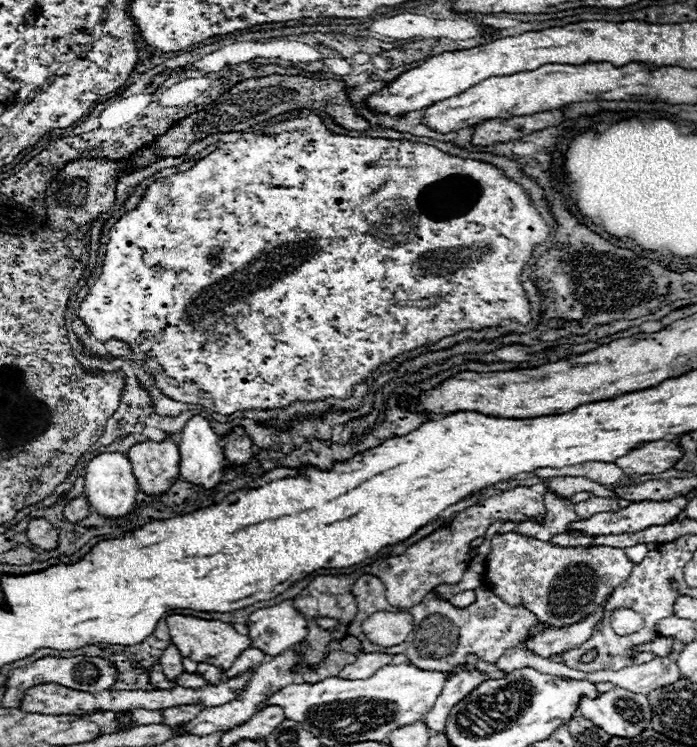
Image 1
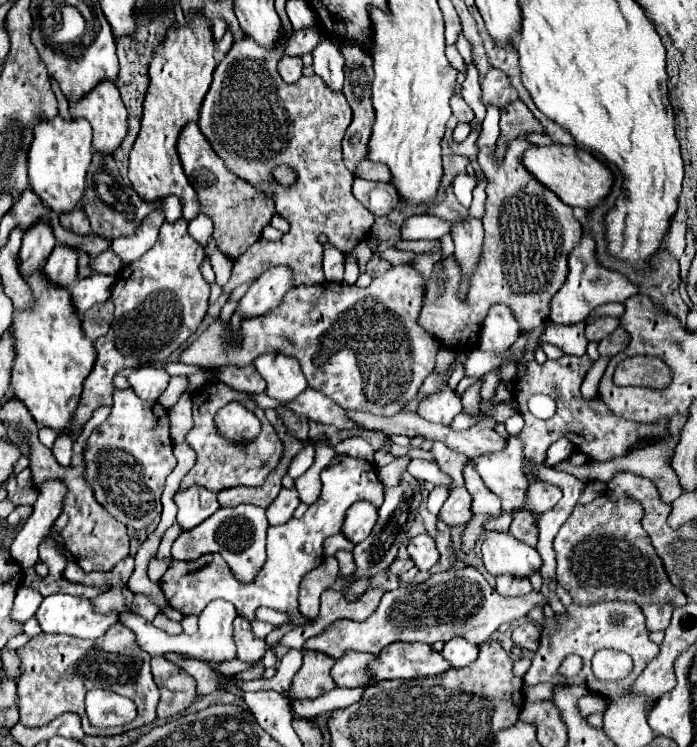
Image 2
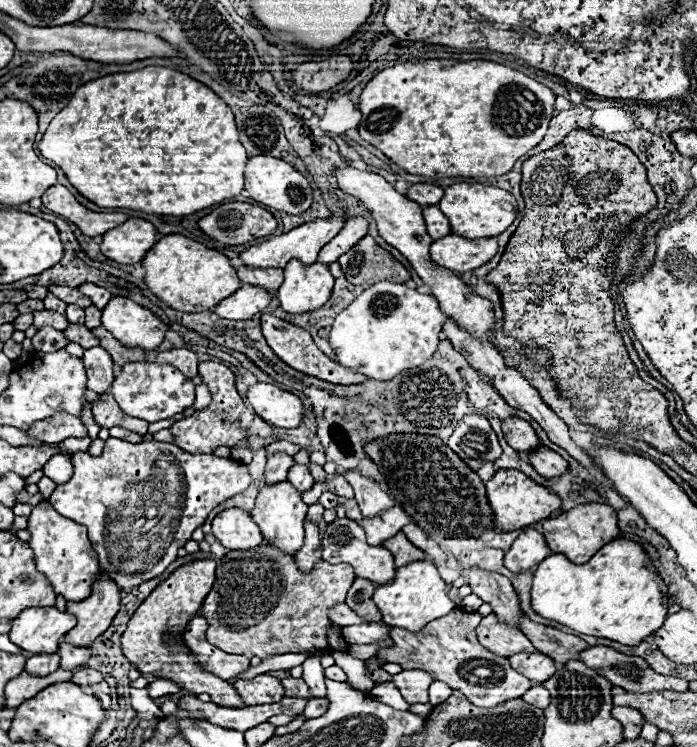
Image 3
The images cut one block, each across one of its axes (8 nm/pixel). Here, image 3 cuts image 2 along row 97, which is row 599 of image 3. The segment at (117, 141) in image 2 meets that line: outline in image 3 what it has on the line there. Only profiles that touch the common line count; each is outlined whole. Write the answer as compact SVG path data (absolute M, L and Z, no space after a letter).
M102 574L92 588L92 594L80 602L68 602L66 612L78 618L76 628L64 636L64 642L80 648L88 648L100 632L106 632L112 624L116 612L120 610L120 590L118 586Z

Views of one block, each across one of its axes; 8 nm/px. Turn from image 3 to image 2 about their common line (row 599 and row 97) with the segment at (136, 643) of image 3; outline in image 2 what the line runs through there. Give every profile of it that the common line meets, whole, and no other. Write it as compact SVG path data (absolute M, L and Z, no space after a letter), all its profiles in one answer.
M200 16L188 20L184 28L168 32L166 42L156 50L156 56L150 64L150 88L144 100L142 128L130 152L128 178L134 192L148 202L156 202L170 194L176 194L182 202L186 220L194 220L200 210L196 192L190 186L180 164L176 144L182 128L188 122L198 122L200 118L200 108L208 86L212 84L212 74L216 70L214 48L216 44L212 40L210 24Z

